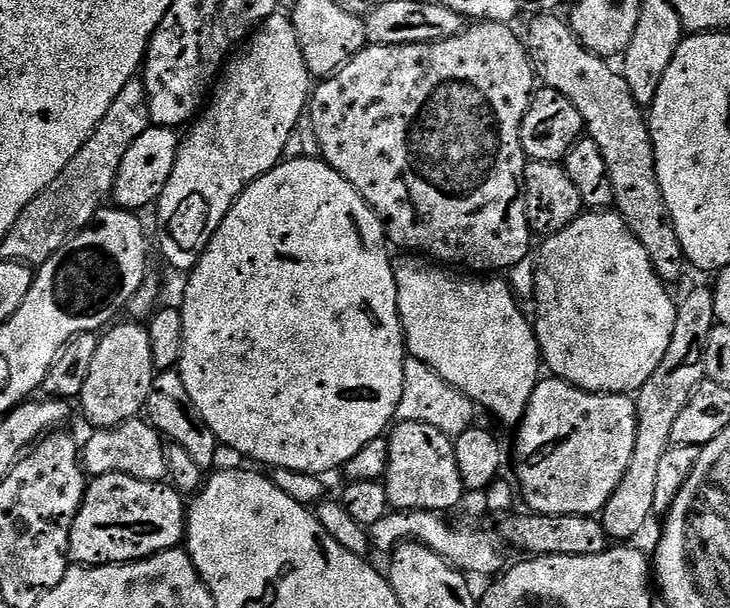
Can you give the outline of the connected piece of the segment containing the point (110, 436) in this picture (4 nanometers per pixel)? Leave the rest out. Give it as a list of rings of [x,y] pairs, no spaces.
[[[147,419],[128,420],[113,428],[102,428],[91,433],[93,436],[82,444],[82,463],[89,477],[105,476],[106,474],[126,474],[139,480],[169,479],[168,454],[166,441]]]

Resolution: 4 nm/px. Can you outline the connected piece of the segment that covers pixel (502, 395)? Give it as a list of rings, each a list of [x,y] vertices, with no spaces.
[[[404,254],[401,256],[404,257],[401,260],[399,257],[395,261],[394,267],[396,269],[396,289],[398,290],[398,314],[400,315],[400,325],[404,328],[404,343],[407,355],[426,362],[426,366],[430,366],[435,372],[442,374],[442,378],[446,378],[446,382],[450,382],[450,386],[462,390],[462,394],[469,396],[481,409],[489,408],[502,423],[512,424],[512,426],[519,425],[520,420],[526,414],[526,406],[530,402],[530,394],[534,394],[536,384],[542,378],[542,357],[540,354],[540,343],[536,340],[536,329],[533,321],[530,319],[529,313],[527,316],[520,309],[522,307],[521,301],[512,292],[509,281],[504,278],[468,278],[472,280],[463,280],[460,276],[451,276],[448,273],[451,271],[445,270],[443,267],[429,262],[419,255]]]

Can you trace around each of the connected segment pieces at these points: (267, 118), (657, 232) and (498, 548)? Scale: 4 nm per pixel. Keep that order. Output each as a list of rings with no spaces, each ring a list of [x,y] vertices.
[[[277,14],[265,20],[244,50],[240,60],[233,59],[227,65],[202,115],[187,129],[188,137],[183,137],[170,182],[166,182],[154,208],[156,224],[160,227],[160,252],[165,262],[177,268],[181,274],[191,272],[192,267],[200,261],[206,246],[210,246],[210,238],[214,238],[218,226],[222,226],[230,206],[234,206],[242,190],[246,190],[246,186],[262,178],[262,174],[284,160],[286,142],[290,134],[297,131],[310,104],[314,80],[309,76],[308,67],[302,58],[291,15]]]
[[[542,12],[531,17],[532,20],[528,24],[528,36],[526,35],[526,47],[528,49],[528,57],[532,60],[532,67],[536,70],[536,75],[547,87],[557,88],[562,94],[566,94],[566,98],[570,98],[570,102],[574,102],[574,106],[578,106],[578,112],[582,114],[584,126],[587,135],[602,150],[602,158],[606,162],[608,177],[612,183],[612,199],[614,201],[615,211],[620,213],[620,217],[626,222],[626,226],[638,238],[638,242],[642,242],[642,246],[646,250],[646,254],[650,254],[650,262],[654,266],[654,270],[660,275],[660,279],[665,284],[675,285],[675,280],[680,280],[684,276],[684,268],[689,267],[687,258],[682,250],[682,242],[678,242],[678,230],[674,230],[674,222],[670,218],[670,206],[666,206],[666,198],[662,194],[662,186],[658,182],[658,174],[656,173],[656,159],[654,158],[654,146],[652,145],[652,135],[648,129],[648,118],[645,109],[634,100],[634,94],[630,94],[630,86],[626,86],[626,78],[623,71],[611,68],[609,61],[603,56],[595,56],[588,48],[582,46],[582,42],[574,34],[571,23],[567,19],[564,20],[560,14],[556,12]]]
[[[389,510],[386,518],[374,522],[374,526],[368,528],[368,540],[377,553],[380,551],[384,554],[391,554],[399,544],[415,540],[416,543],[424,544],[430,550],[434,550],[434,554],[441,556],[446,563],[472,578],[475,576],[495,578],[501,575],[510,564],[509,545],[499,533],[479,532],[476,528],[455,528],[448,518],[439,512]]]

